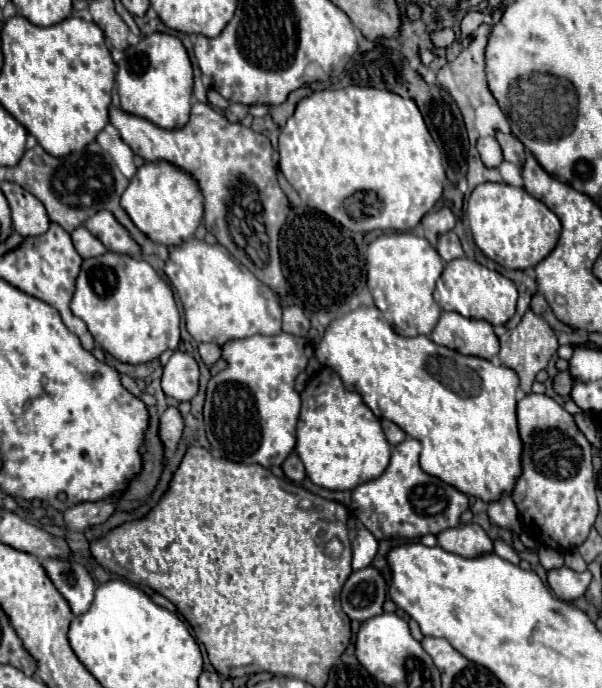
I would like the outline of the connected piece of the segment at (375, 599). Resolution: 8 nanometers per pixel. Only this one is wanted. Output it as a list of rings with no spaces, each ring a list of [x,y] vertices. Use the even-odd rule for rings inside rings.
[[[364,567],[354,571],[342,587],[342,609],[354,621],[368,621],[384,613],[384,601],[388,597],[388,583],[376,567]]]

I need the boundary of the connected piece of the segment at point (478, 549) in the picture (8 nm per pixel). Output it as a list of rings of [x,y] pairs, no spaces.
[[[476,523],[446,529],[444,533],[438,535],[438,545],[448,553],[454,553],[454,555],[460,555],[466,559],[482,557],[482,555],[494,551],[492,539]]]

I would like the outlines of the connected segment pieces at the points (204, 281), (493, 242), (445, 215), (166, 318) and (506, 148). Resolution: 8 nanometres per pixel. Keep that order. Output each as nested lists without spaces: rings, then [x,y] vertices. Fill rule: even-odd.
[[[190,239],[172,247],[164,273],[178,291],[184,307],[186,329],[198,343],[208,341],[222,347],[232,339],[246,339],[258,333],[282,333],[282,307],[274,291],[260,283],[222,245],[208,245],[204,241]]]
[[[482,183],[468,199],[468,221],[474,243],[496,263],[508,269],[528,269],[538,265],[556,245],[560,235],[558,217],[522,187],[508,183]]]
[[[448,207],[440,209],[440,211],[430,211],[424,219],[422,219],[422,227],[424,227],[424,235],[426,239],[436,245],[438,237],[452,231],[456,225],[456,217],[452,215],[452,211]]]
[[[106,253],[86,259],[76,279],[70,309],[86,323],[94,341],[122,363],[150,363],[166,349],[176,351],[180,345],[180,313],[170,287],[152,265],[130,259],[130,255]]]
[[[496,131],[496,141],[500,143],[502,151],[504,151],[504,159],[522,167],[524,163],[524,155],[526,155],[526,149],[524,145],[514,137],[514,135],[504,135],[500,131]]]

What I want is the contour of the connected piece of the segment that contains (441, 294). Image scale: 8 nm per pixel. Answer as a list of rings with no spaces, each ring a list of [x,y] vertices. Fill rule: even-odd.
[[[462,257],[446,263],[446,269],[436,283],[433,296],[443,311],[456,311],[468,319],[484,319],[492,325],[504,325],[516,311],[518,291],[516,285],[504,275]]]

